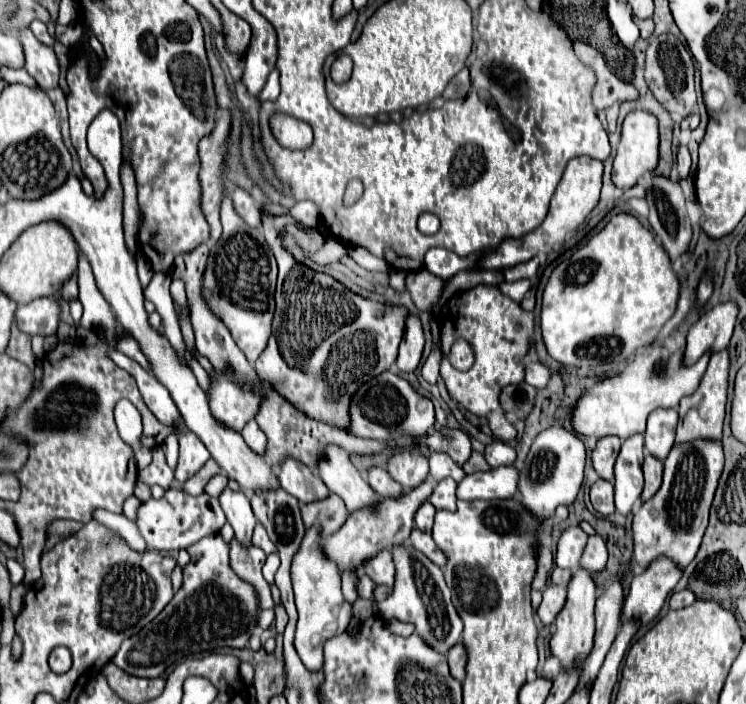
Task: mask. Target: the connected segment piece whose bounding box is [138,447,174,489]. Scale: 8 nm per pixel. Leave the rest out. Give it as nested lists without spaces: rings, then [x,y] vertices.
[[[162,447],[154,449],[152,463],[138,473],[138,479],[144,481],[144,483],[148,483],[148,485],[162,485],[164,489],[168,489],[168,485],[174,479],[174,471],[168,467]]]

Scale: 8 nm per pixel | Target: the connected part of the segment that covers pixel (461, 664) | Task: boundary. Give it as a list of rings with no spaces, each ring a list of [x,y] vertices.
[[[456,643],[448,651],[448,663],[450,663],[450,673],[462,681],[466,677],[466,647],[464,643]]]

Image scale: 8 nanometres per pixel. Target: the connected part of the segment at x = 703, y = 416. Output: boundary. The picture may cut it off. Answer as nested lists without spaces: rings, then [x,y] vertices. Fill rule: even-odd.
[[[728,351],[712,353],[698,389],[680,401],[680,421],[676,431],[676,445],[690,439],[722,439],[722,423],[726,413],[728,393]]]

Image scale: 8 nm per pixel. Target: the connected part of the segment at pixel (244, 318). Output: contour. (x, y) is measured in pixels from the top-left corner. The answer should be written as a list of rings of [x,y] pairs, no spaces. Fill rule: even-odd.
[[[230,199],[222,201],[222,227],[224,233],[212,245],[208,267],[204,275],[204,297],[212,311],[226,323],[236,345],[244,351],[246,359],[254,363],[266,349],[270,339],[270,323],[274,319],[274,293],[276,293],[276,259],[264,241],[260,229],[248,227],[232,209]]]

